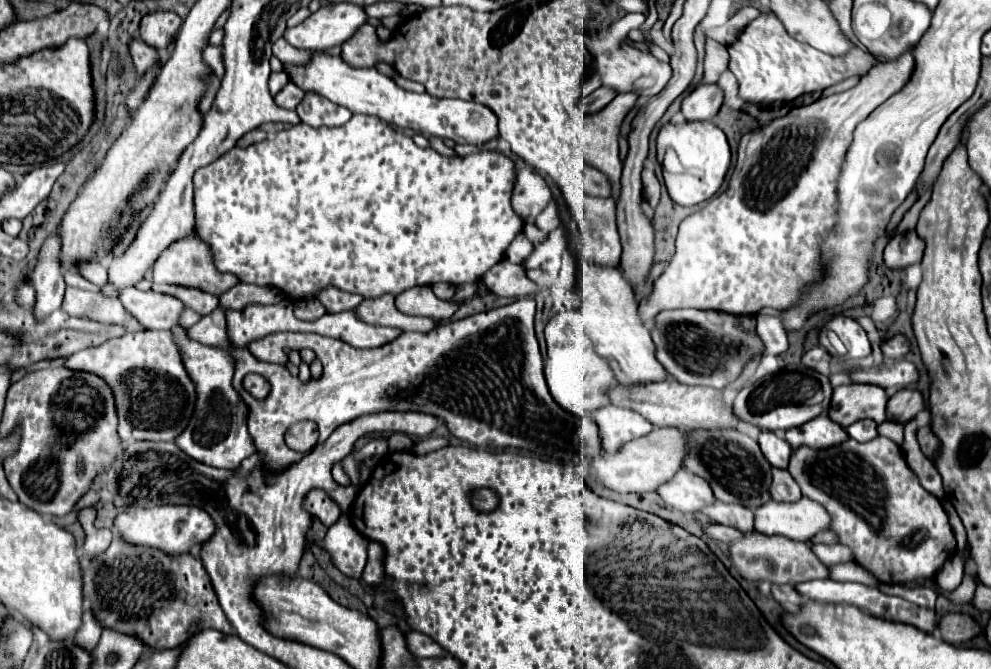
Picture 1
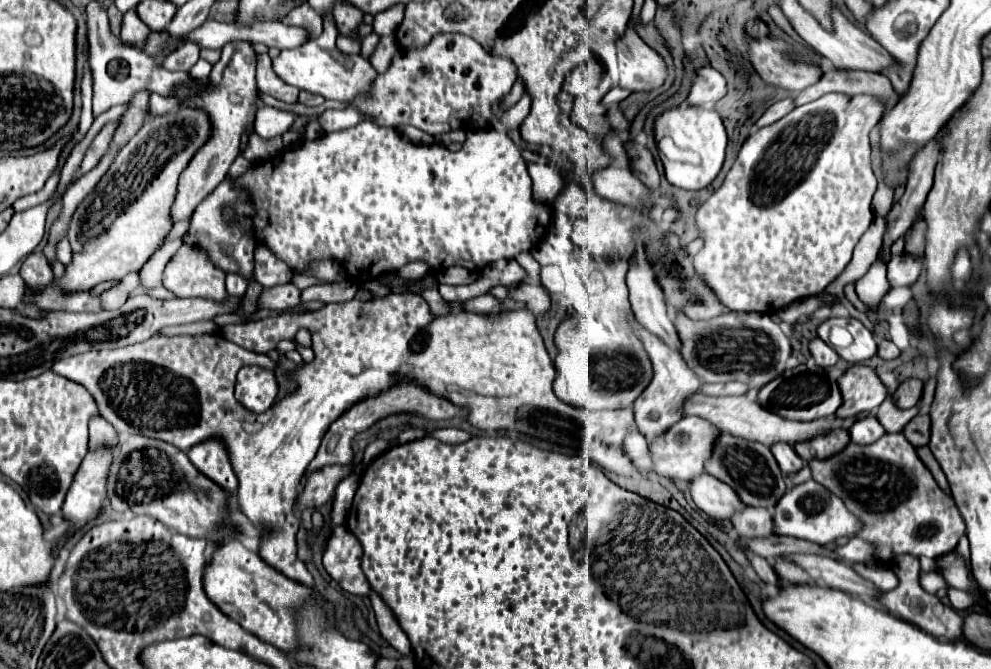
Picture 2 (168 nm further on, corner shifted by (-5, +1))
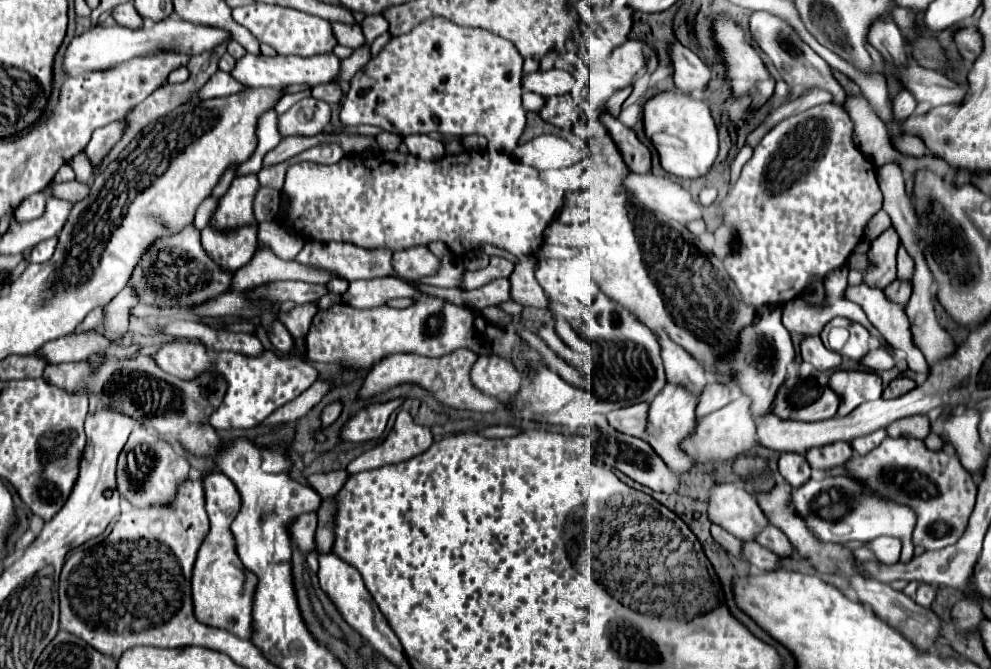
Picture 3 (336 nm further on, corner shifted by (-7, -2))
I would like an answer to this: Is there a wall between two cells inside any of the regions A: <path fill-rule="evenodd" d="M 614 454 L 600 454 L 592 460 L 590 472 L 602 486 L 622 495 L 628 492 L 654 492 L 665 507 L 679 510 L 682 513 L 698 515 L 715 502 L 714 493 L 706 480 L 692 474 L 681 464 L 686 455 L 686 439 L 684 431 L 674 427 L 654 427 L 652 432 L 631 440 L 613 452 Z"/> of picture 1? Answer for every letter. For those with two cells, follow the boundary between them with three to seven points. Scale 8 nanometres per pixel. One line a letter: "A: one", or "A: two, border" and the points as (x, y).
A: two, border (681, 467), (669, 479), (656, 490)

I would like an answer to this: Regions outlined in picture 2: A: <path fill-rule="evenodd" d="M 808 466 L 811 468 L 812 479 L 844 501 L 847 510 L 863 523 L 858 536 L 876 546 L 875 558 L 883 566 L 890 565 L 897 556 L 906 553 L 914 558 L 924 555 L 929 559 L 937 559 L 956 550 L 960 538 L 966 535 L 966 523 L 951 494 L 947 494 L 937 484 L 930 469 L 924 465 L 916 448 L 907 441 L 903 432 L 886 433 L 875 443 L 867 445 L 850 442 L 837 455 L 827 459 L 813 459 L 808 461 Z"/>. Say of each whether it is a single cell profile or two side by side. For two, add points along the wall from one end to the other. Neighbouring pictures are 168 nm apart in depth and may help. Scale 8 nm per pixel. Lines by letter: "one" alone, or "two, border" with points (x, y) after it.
A: one

